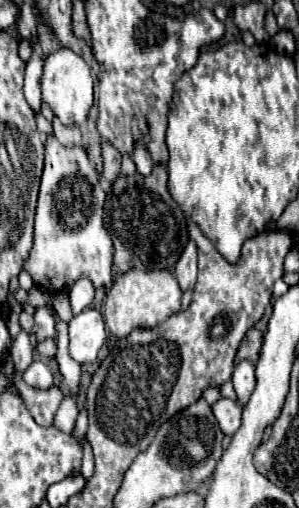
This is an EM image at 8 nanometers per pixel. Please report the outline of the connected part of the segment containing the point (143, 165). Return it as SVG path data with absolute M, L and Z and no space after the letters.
M137 145L135 151L133 151L133 161L137 165L137 171L143 175L143 177L149 177L151 175L151 169L153 169L153 163L151 163L151 157L147 153L145 147Z

